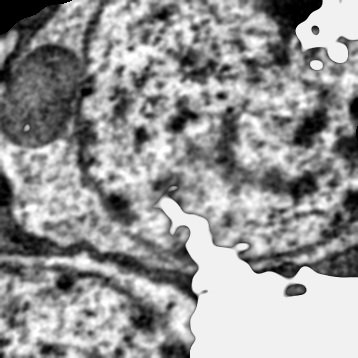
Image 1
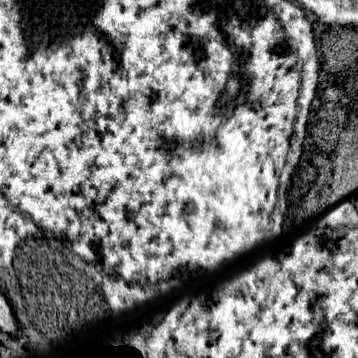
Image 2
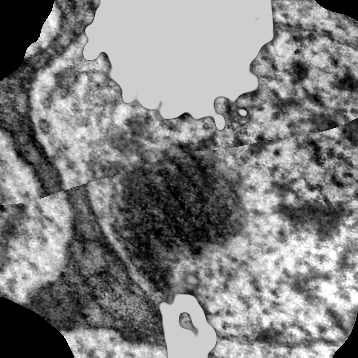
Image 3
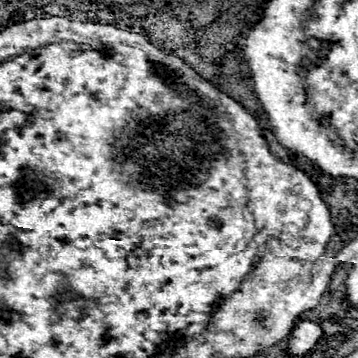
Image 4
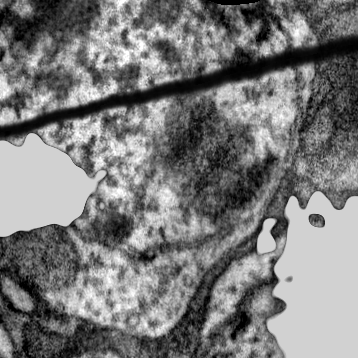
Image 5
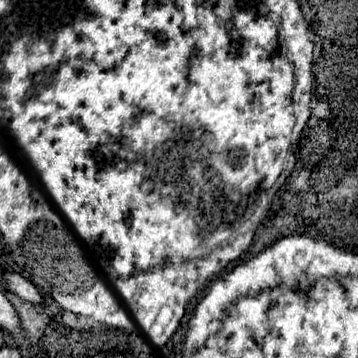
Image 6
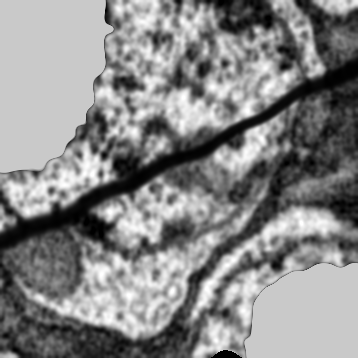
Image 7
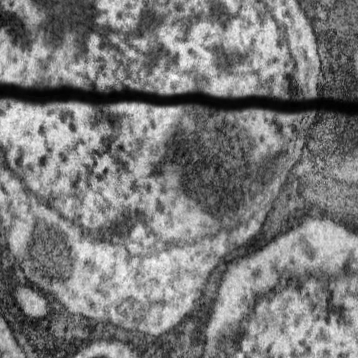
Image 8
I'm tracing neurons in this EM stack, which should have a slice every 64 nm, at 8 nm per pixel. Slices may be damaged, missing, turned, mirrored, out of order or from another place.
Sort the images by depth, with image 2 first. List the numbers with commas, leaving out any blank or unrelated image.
2, 1, 7, 6, 5, 8, 4, 3

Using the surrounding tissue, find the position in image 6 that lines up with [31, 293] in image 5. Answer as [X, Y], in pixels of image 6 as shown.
[50, 292]

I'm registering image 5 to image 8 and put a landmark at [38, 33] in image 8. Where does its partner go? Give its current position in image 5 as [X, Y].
[42, 29]

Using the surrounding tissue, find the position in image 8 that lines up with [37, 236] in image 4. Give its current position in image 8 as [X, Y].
[98, 58]

